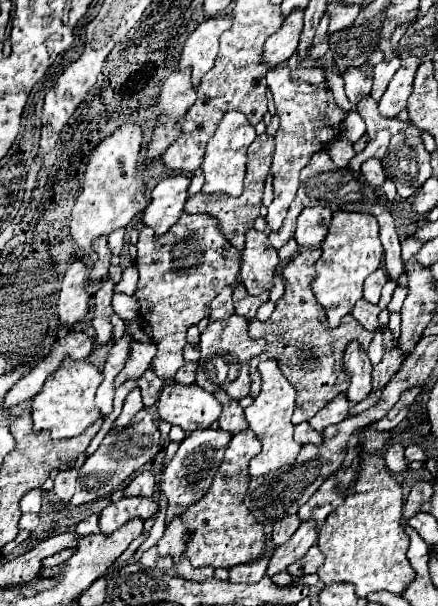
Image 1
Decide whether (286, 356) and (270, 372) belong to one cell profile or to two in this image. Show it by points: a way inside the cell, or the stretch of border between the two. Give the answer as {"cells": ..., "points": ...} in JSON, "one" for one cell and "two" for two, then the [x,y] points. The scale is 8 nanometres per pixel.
{"cells":"two","points":[[264,359],[277,360],[283,374],[296,386],[297,399],[292,417],[294,425]]}

